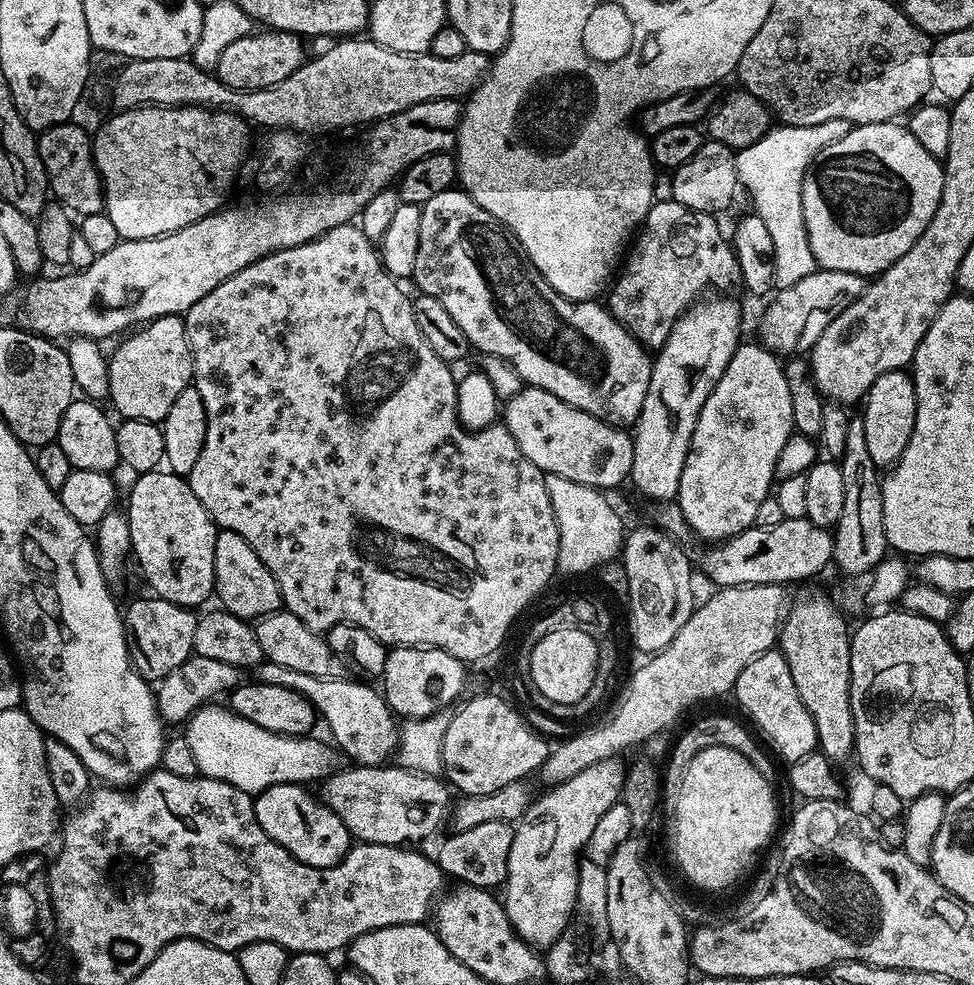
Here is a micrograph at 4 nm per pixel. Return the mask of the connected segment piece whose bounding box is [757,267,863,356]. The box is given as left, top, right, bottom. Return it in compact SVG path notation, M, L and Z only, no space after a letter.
M817 267L802 282L792 288L779 289L770 299L758 326L758 340L765 348L780 356L795 353L798 348L809 351L821 337L822 331L861 296L863 291L852 288L850 273L846 270L826 270Z

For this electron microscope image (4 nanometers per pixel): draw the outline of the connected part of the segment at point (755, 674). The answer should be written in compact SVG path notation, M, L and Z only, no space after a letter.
M779 650L763 652L744 667L740 677L736 679L735 696L737 702L744 707L743 715L755 725L758 732L760 727L759 735L766 744L768 739L767 747L777 757L780 755L785 762L791 762L806 758L811 752L817 751L814 718L810 718L802 698L798 698L794 678L790 678L790 666Z

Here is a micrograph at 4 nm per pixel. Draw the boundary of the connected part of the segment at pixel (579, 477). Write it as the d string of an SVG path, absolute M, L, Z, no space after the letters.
M524 386L503 405L502 423L518 442L522 454L550 476L570 478L582 486L616 488L632 475L632 436L594 418L541 388Z

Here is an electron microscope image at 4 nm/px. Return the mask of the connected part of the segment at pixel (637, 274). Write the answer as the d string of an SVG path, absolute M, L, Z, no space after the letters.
M657 199L646 214L622 260L622 267L607 293L606 307L618 323L627 328L630 335L645 348L658 350L666 342L670 330L678 318L705 295L707 288L717 288L724 294L727 288L740 284L740 271L731 243L720 233L717 217L710 212L699 212L682 206L677 200Z

